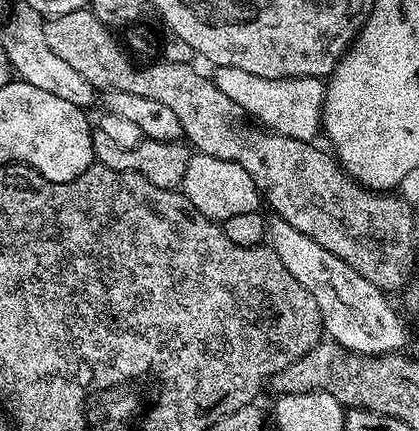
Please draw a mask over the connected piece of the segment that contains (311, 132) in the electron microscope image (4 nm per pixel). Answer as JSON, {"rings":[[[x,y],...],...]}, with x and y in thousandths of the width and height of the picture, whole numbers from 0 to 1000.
{"rings":[[[518,153],[508,162],[511,200],[570,255],[599,262],[642,306],[666,309],[697,323],[747,329],[768,299],[768,244],[778,234],[778,200],[764,179],[680,179],[678,183],[630,183],[616,174],[592,174],[573,155]]]}

